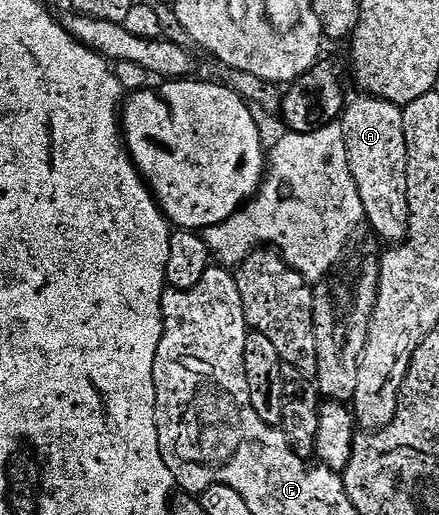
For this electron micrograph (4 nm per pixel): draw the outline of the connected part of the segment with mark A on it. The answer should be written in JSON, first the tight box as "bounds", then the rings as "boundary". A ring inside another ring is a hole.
{"bounds":[340,95,410,243],"boundary":[[[369,95],[352,96],[345,102],[340,116],[340,124],[344,131],[344,139],[348,147],[350,170],[354,176],[356,187],[360,191],[360,203],[366,212],[366,221],[386,243],[401,243],[406,240],[410,230],[410,208],[408,207],[408,147],[404,139],[404,119],[402,109],[386,101],[383,97]]]}

